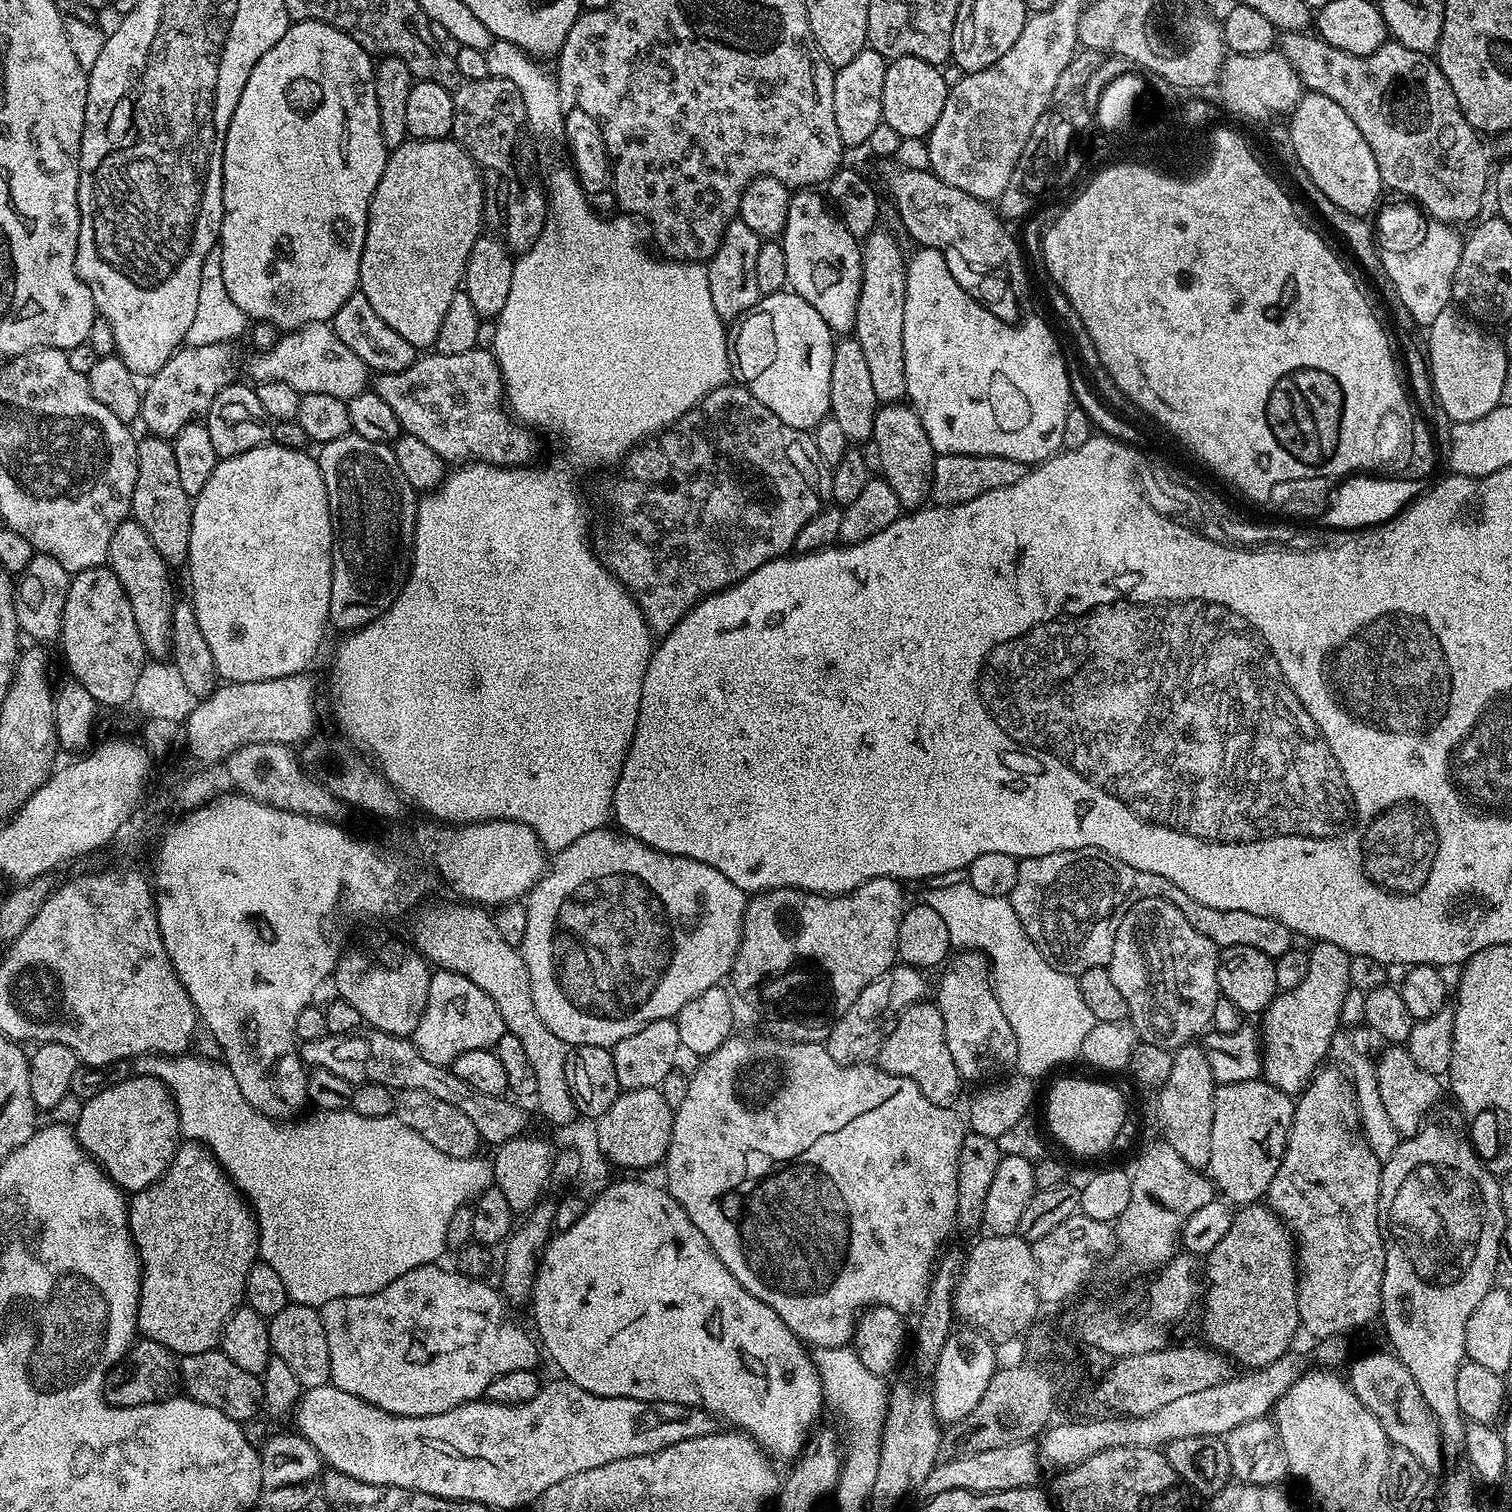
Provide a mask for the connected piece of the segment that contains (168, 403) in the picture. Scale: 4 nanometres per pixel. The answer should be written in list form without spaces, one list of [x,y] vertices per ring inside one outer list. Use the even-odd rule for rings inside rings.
[[[228,344],[214,346],[181,346],[162,366],[152,373],[143,389],[143,400],[139,419],[153,436],[175,438],[187,424],[204,418],[214,402],[215,396],[224,387],[233,383],[232,352]]]

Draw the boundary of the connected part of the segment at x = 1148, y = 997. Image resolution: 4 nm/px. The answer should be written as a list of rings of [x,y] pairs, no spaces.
[[[1144,898],[1128,908],[1115,932],[1114,950],[1107,964],[1113,983],[1129,1006],[1129,1020],[1140,1042],[1175,1050],[1191,1043],[1211,1024],[1220,993],[1217,984],[1219,949],[1196,930],[1173,903]]]

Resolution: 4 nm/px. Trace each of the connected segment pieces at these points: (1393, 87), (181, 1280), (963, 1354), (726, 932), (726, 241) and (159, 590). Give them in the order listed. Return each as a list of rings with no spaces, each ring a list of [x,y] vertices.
[[[1288,30],[1279,37],[1278,48],[1283,52],[1284,57],[1291,62],[1294,66],[1294,70],[1300,75],[1300,83],[1308,92],[1317,92],[1322,94],[1326,98],[1330,98],[1334,102],[1338,102],[1338,106],[1342,106],[1342,110],[1346,110],[1346,114],[1350,114],[1350,122],[1354,122],[1354,126],[1358,126],[1358,130],[1362,134],[1362,138],[1366,138],[1366,142],[1370,146],[1370,150],[1374,154],[1374,162],[1378,162],[1378,174],[1380,175],[1380,183],[1385,189],[1393,188],[1401,197],[1407,198],[1409,201],[1415,202],[1424,210],[1429,217],[1435,218],[1440,222],[1453,222],[1452,220],[1472,220],[1475,221],[1477,217],[1481,215],[1480,207],[1484,204],[1484,191],[1489,191],[1490,188],[1490,172],[1488,176],[1488,152],[1484,149],[1481,133],[1477,132],[1472,127],[1472,123],[1469,122],[1466,117],[1460,113],[1460,103],[1456,101],[1456,95],[1454,90],[1450,86],[1450,82],[1445,79],[1439,81],[1440,85],[1436,88],[1436,100],[1432,100],[1428,105],[1424,105],[1420,100],[1412,100],[1408,104],[1408,108],[1412,113],[1408,116],[1408,124],[1400,124],[1400,120],[1396,117],[1396,111],[1400,108],[1400,95],[1403,94],[1404,88],[1408,88],[1411,84],[1416,84],[1419,80],[1424,80],[1427,76],[1441,75],[1440,65],[1431,55],[1417,54],[1411,52],[1406,46],[1397,44],[1395,42],[1385,42],[1383,46],[1377,50],[1374,54],[1369,56],[1355,56],[1350,54],[1346,50],[1338,50],[1334,46],[1330,46],[1330,42],[1320,39],[1319,35],[1311,34],[1304,30]]]
[[[184,1142],[177,1147],[176,1154],[168,1165],[168,1171],[156,1183],[135,1193],[128,1204],[128,1231],[132,1234],[132,1243],[140,1255],[140,1301],[137,1306],[136,1326],[139,1335],[145,1340],[153,1340],[166,1346],[177,1357],[190,1354],[202,1354],[215,1349],[220,1343],[220,1333],[224,1331],[224,1323],[232,1317],[233,1312],[244,1304],[244,1287],[246,1274],[250,1274],[250,1266],[256,1263],[260,1255],[260,1228],[256,1225],[256,1217],[235,1184],[228,1179],[223,1168],[216,1163],[215,1156],[195,1142]]]
[[[972,1326],[953,1331],[944,1345],[937,1368],[932,1373],[936,1415],[946,1424],[964,1420],[978,1406],[998,1367],[995,1343],[982,1330]]]
[[[597,830],[590,834],[582,834],[578,842],[570,842],[566,850],[555,853],[553,862],[544,875],[536,881],[532,891],[527,893],[526,934],[522,945],[522,955],[526,962],[526,970],[530,974],[530,990],[534,994],[534,1007],[538,1009],[538,1018],[558,1034],[565,1044],[589,1044],[611,1049],[620,1039],[638,1034],[648,1023],[656,1019],[676,1018],[679,1012],[691,999],[719,985],[724,976],[732,970],[732,963],[736,960],[740,935],[744,929],[744,910],[746,907],[746,893],[726,874],[714,870],[714,866],[706,866],[706,862],[691,860],[685,856],[671,856],[665,852],[654,850],[633,836],[625,836],[619,831]]]
[[[737,218],[726,226],[718,250],[712,255],[712,259],[707,261],[711,301],[714,302],[714,310],[725,322],[735,321],[760,301],[757,259],[761,243],[761,236],[754,234],[754,230],[746,226],[746,222]]]
[[[134,519],[124,520],[119,524],[110,542],[108,566],[123,586],[130,608],[135,614],[136,608],[168,608],[169,616],[173,616],[176,596],[168,572],[169,565],[152,542],[146,530]]]

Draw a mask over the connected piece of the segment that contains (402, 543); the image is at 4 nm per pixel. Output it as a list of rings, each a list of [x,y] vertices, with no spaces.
[[[349,432],[321,445],[319,451],[316,461],[326,482],[332,519],[328,619],[335,627],[337,624],[355,630],[381,616],[386,610],[384,595],[403,588],[408,581],[418,492],[406,482],[406,474],[402,474],[391,445],[370,442]]]

